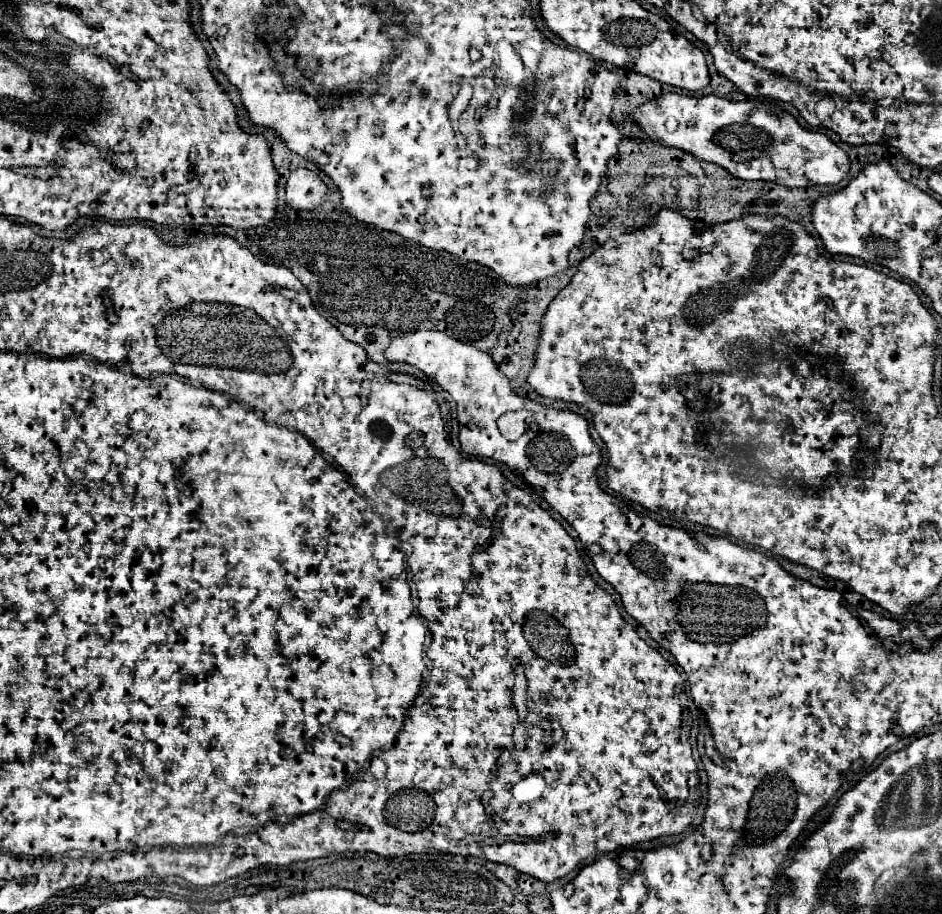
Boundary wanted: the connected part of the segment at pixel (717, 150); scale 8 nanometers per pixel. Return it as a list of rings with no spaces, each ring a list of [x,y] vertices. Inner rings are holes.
[[[669,92],[637,108],[635,122],[639,122],[651,140],[719,164],[743,180],[771,180],[789,188],[833,186],[851,168],[847,154],[835,142],[821,132],[805,130],[789,112],[781,112],[771,102],[731,102],[719,96],[695,98]]]

